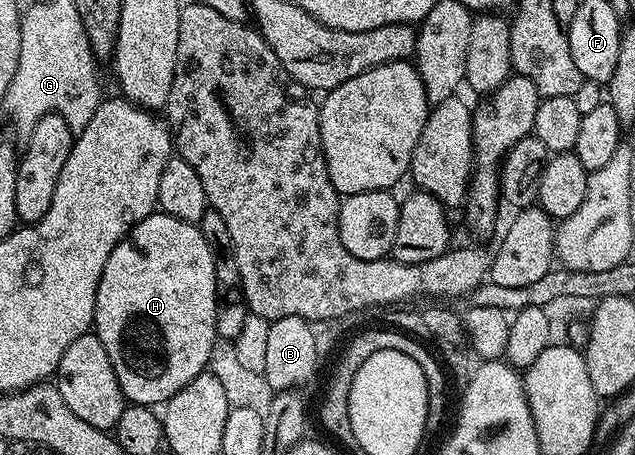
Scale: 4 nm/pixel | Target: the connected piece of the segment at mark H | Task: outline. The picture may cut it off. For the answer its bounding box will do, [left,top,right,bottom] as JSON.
[92,211,218,406]

